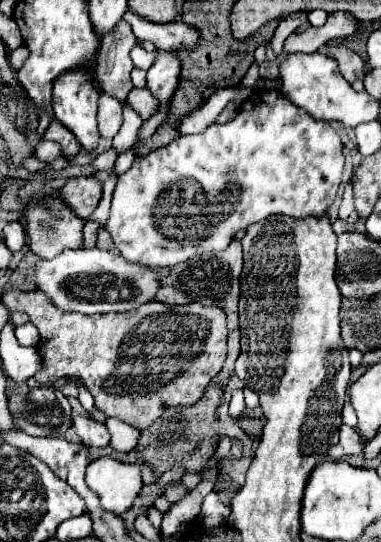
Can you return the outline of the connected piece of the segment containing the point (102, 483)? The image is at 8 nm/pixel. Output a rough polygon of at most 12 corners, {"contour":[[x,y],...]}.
{"contour":[[103,455],[87,465],[87,487],[121,515],[143,487],[137,465]]}

